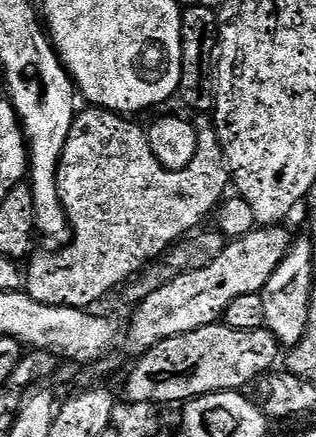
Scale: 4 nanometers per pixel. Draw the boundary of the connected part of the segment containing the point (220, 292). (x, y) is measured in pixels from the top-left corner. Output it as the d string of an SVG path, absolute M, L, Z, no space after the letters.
M255 227L248 235L233 238L220 255L220 259L214 260L209 267L203 267L201 271L188 271L188 275L172 279L172 283L160 287L160 291L152 291L148 299L137 302L135 309L138 310L130 321L131 347L138 349L137 351L145 351L172 335L184 335L188 331L196 331L205 325L215 324L234 299L240 299L240 295L261 293L268 279L272 279L282 260L290 253L292 236L290 237L288 230L282 228L286 227Z

